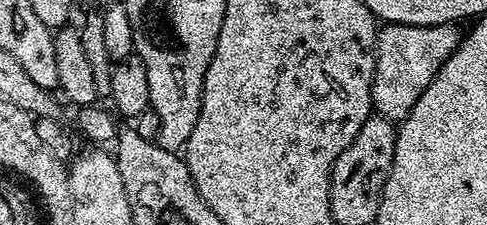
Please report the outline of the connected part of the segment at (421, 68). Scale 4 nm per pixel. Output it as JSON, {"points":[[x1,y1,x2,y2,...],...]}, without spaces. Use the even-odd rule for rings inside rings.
{"points":[[391,22,376,34,374,55,373,109,383,118,405,120,420,96,432,84,438,70,452,56,460,41,459,27,454,24,439,26,409,26],[383,29,383,30,382,30]]}

